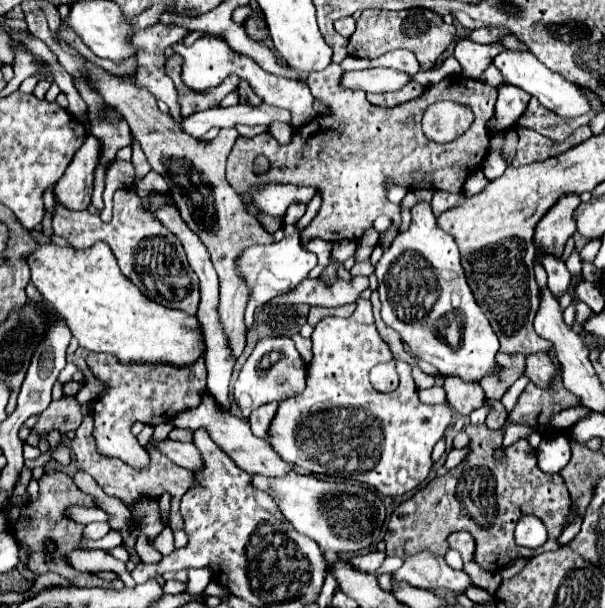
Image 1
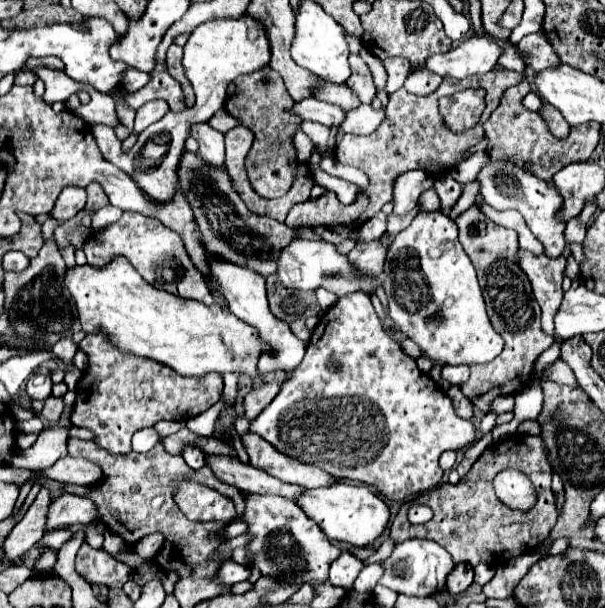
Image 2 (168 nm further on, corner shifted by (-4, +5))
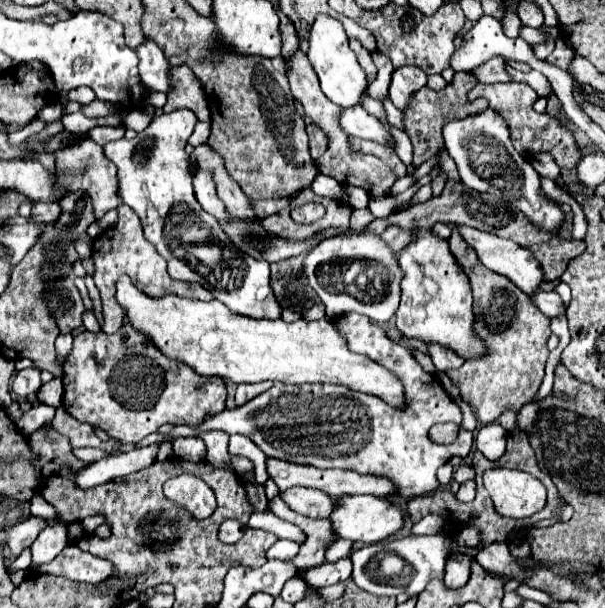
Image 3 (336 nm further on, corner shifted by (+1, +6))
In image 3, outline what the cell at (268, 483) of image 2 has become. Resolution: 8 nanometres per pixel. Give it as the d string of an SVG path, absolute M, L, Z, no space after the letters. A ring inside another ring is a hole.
M295 487L287 491L279 491L279 497L283 497L289 509L311 519L327 519L333 509L333 499L319 489Z

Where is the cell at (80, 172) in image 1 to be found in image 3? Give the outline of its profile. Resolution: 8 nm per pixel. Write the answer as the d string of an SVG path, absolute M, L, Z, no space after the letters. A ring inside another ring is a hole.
M37 203L31 211L31 221L35 223L49 223L49 221L57 221L61 213L61 205L59 203L51 203L51 205L43 205Z

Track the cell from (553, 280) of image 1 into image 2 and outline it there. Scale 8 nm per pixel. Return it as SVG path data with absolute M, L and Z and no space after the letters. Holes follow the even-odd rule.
M488 160L488 164L478 174L480 196L496 210L518 210L532 234L544 244L544 252L552 258L560 256L564 250L564 228L566 222L558 218L558 212L564 206L564 198L552 182L546 182L532 172L520 168L514 160Z

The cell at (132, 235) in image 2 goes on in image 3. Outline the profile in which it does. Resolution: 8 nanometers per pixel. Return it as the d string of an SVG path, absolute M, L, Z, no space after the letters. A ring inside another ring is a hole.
M119 205L119 221L117 225L113 225L109 229L109 233L103 233L95 239L93 243L93 281L97 285L97 289L101 291L101 301L103 301L103 331L105 333L115 333L121 323L123 323L123 311L121 307L115 303L115 281L119 279L119 275L129 275L131 281L147 295L151 297L161 297L161 295L181 295L181 297L193 297L193 299L201 299L201 301L211 301L211 293L207 289L203 289L199 283L185 283L185 281L175 281L169 277L167 273L167 263L163 261L163 257L157 253L155 245L151 245L145 237L143 237L143 223L139 221L137 213L133 209L129 209L127 205Z

